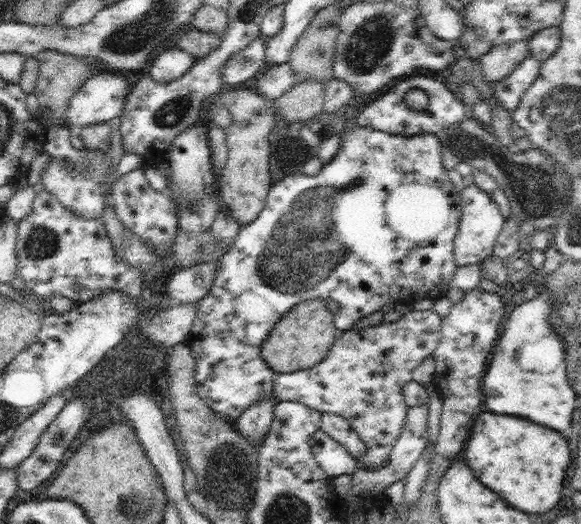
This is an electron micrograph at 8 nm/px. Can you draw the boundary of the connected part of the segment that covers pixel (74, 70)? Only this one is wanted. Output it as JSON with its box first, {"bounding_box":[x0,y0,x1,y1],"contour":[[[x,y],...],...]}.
{"bounding_box":[33,48,98,126],"contour":[[[44,48],[44,50],[34,56],[39,63],[39,78],[36,80],[36,86],[34,86],[33,92],[38,98],[39,105],[44,105],[44,107],[48,107],[48,109],[52,111],[50,126],[64,125],[72,96],[80,89],[80,86],[94,74],[98,65],[96,61],[93,61],[91,58],[60,52],[52,48]]]}

